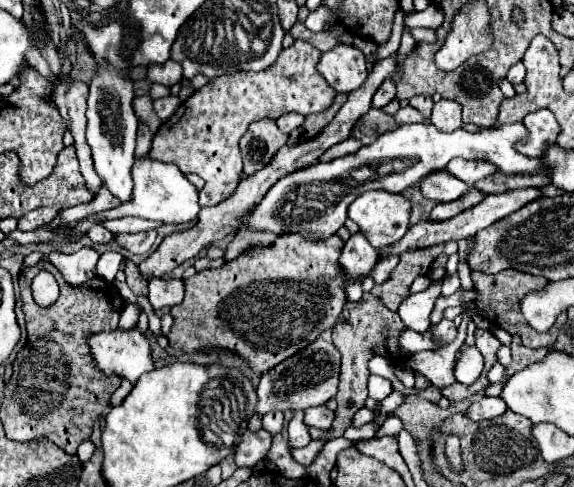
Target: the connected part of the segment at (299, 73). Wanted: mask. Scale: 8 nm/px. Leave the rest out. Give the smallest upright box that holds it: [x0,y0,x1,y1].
[148,40,336,206]

